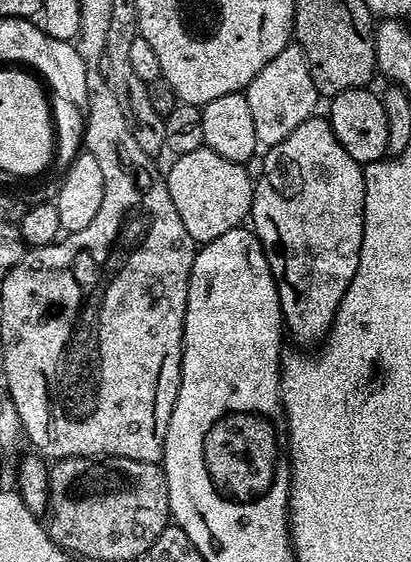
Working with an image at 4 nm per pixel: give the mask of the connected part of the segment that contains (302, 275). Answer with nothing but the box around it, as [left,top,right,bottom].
[251,114,365,346]

